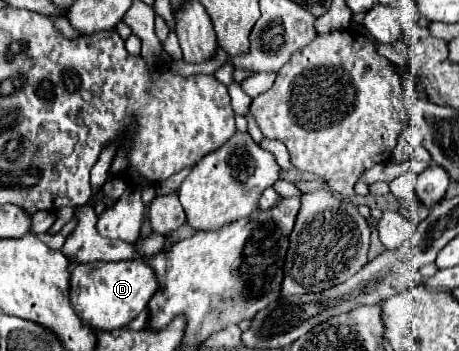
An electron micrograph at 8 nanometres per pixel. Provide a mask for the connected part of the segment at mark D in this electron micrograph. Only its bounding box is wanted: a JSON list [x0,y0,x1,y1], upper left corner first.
[70,258,158,330]

